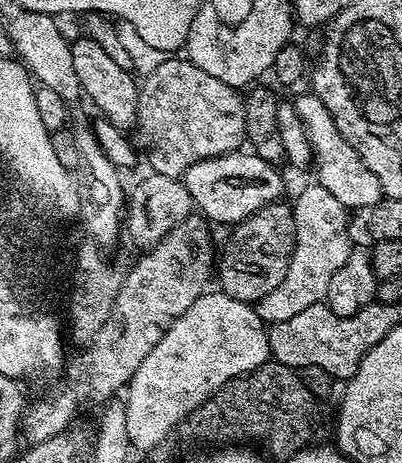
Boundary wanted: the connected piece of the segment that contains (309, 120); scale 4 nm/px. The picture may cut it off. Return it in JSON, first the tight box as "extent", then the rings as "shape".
{"extent":[294,94,384,210],"shape":[[[305,94],[305,96],[295,97],[294,103],[300,115],[300,121],[304,123],[304,129],[312,143],[314,168],[320,171],[318,183],[326,190],[330,190],[330,194],[334,194],[334,198],[338,198],[338,202],[342,202],[342,206],[346,209],[367,210],[375,206],[384,196],[382,186],[378,182],[378,178],[374,178],[374,170],[370,170],[366,166],[366,162],[362,162],[362,158],[358,158],[354,146],[350,146],[350,142],[346,142],[346,138],[342,138],[338,126],[334,126],[334,118],[330,118],[330,110],[326,110],[322,98]]]}

